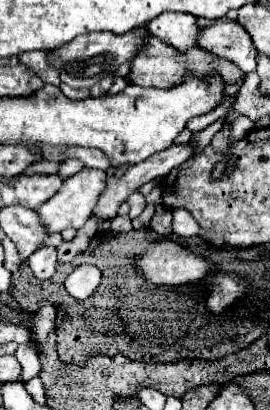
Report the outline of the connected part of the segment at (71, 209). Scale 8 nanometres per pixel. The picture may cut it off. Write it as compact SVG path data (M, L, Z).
M83 167L79 173L75 173L67 181L63 181L63 187L47 203L43 203L35 211L39 211L41 221L47 225L47 229L51 233L63 231L65 227L81 229L85 225L85 221L89 219L89 215L93 213L93 209L95 209L95 205L97 205L97 201L99 201L105 187L107 187L107 173L105 171Z

